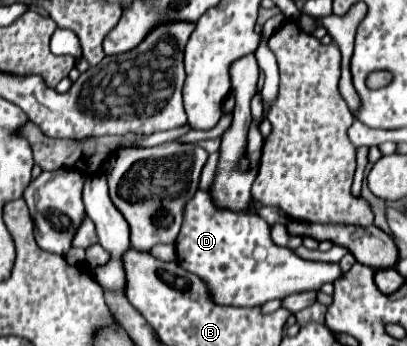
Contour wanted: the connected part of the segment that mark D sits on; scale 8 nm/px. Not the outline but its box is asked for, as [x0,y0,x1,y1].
[176,191,344,307]

